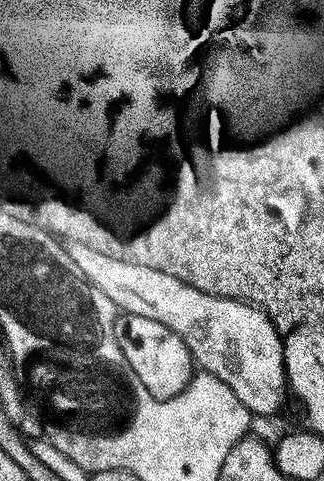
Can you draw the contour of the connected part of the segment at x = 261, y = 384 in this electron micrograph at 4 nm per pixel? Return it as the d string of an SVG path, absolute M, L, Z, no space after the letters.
M76 244L70 249L70 254L85 278L89 278L89 282L93 282L105 298L112 300L116 309L141 314L141 318L153 318L153 322L169 326L169 330L185 342L192 361L202 371L221 378L221 382L225 382L225 386L229 386L229 390L233 390L233 394L237 394L237 398L241 398L243 405L256 417L273 415L282 406L283 399L288 398L289 389L283 370L283 341L271 317L262 308L244 304L242 300L210 296L189 286L184 280L173 278L173 274L121 262L117 258L109 258L109 254L97 254L97 250L89 250L89 246Z

